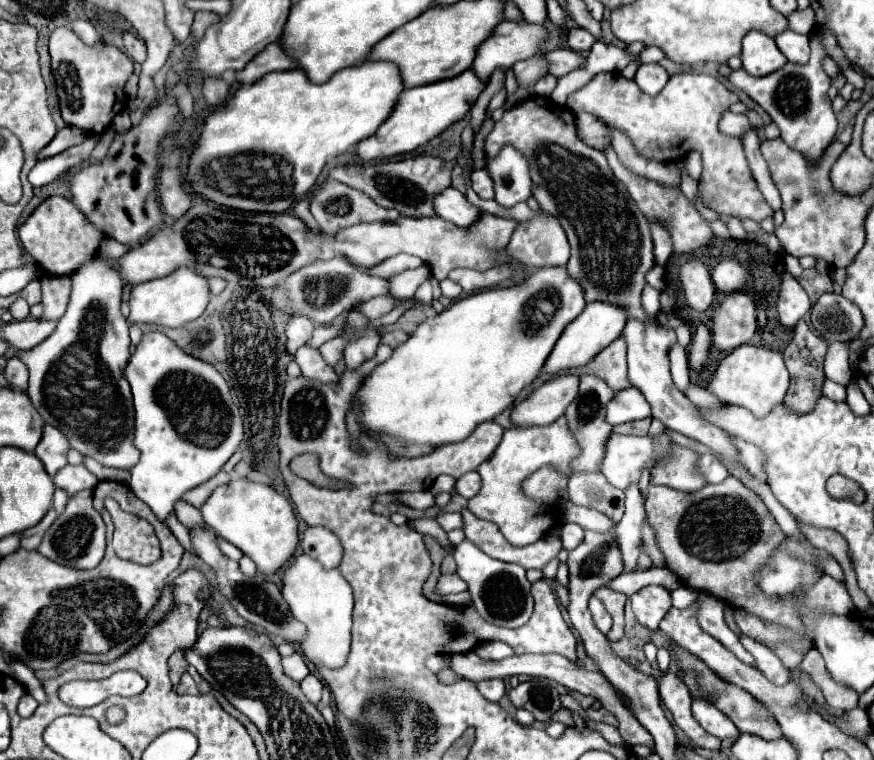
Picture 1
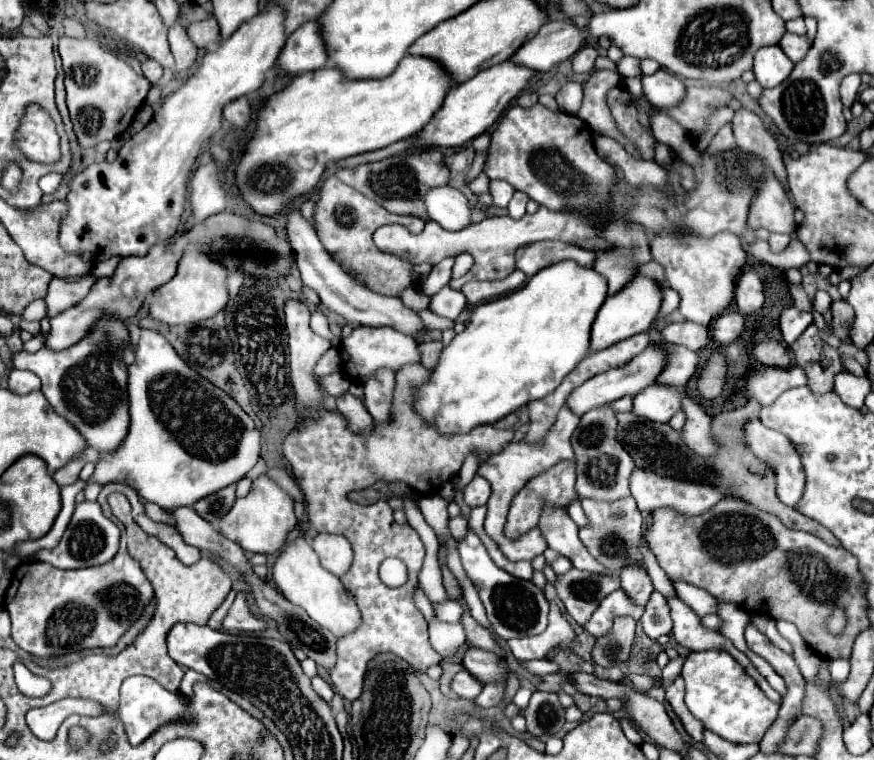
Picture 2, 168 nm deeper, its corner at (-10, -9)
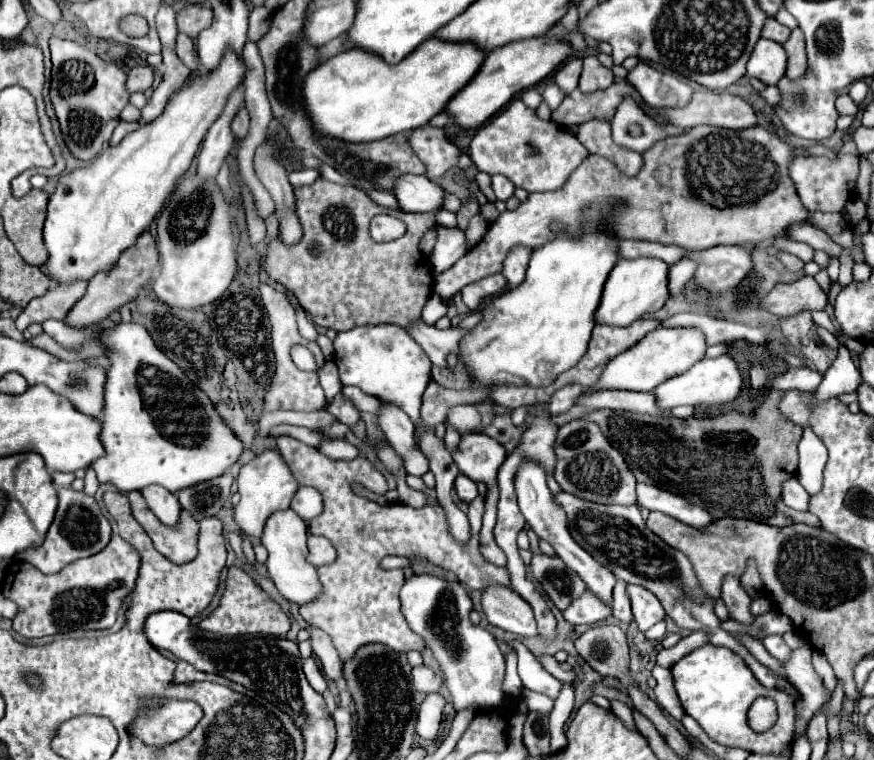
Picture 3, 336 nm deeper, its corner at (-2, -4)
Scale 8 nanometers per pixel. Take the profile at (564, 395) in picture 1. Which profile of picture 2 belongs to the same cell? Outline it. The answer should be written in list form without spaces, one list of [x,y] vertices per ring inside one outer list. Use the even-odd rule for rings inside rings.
[[[648,345],[642,353],[638,353],[634,357],[634,361],[628,361],[624,363],[622,367],[616,367],[616,369],[610,369],[606,373],[600,373],[596,377],[592,377],[590,381],[586,381],[584,385],[580,385],[566,401],[566,405],[570,409],[574,409],[574,413],[578,415],[584,415],[586,411],[590,409],[596,409],[596,407],[602,407],[602,405],[608,405],[620,397],[636,397],[642,389],[646,389],[648,385],[654,385],[656,379],[660,377],[662,369],[666,367],[666,349],[662,345]]]

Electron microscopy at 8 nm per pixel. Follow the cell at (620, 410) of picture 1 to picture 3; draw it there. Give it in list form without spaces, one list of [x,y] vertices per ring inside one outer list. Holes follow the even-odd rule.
[[[718,356],[718,358],[704,358],[698,364],[694,364],[690,370],[686,370],[684,374],[672,376],[670,380],[664,380],[658,388],[654,388],[654,398],[660,410],[670,410],[674,406],[680,404],[702,404],[702,406],[710,406],[710,404],[724,404],[724,402],[732,402],[738,392],[742,388],[742,378],[740,372],[736,368],[736,362],[730,356]]]

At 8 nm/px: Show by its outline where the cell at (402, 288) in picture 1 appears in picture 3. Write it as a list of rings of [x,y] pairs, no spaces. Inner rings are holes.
[[[438,226],[438,242],[432,250],[432,268],[434,274],[440,274],[444,270],[448,270],[456,260],[460,260],[466,254],[466,238],[464,232],[458,228],[444,228]]]

